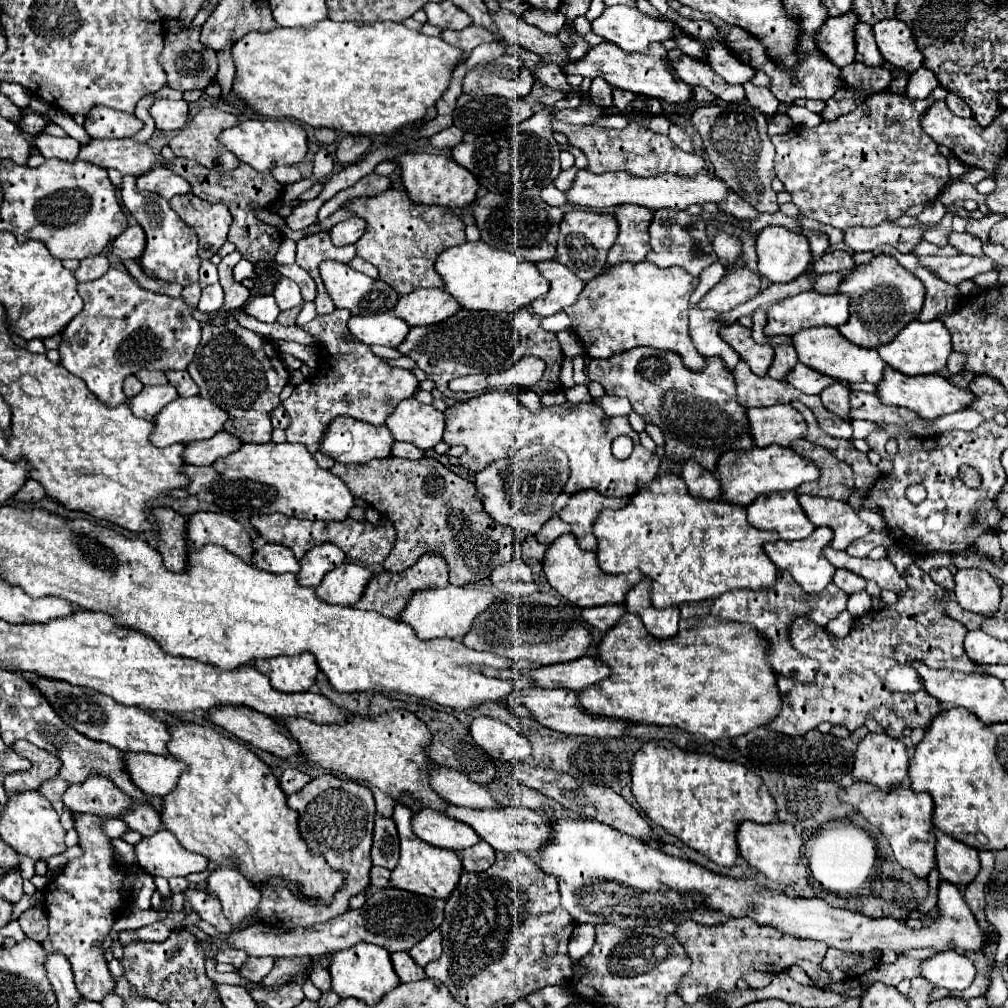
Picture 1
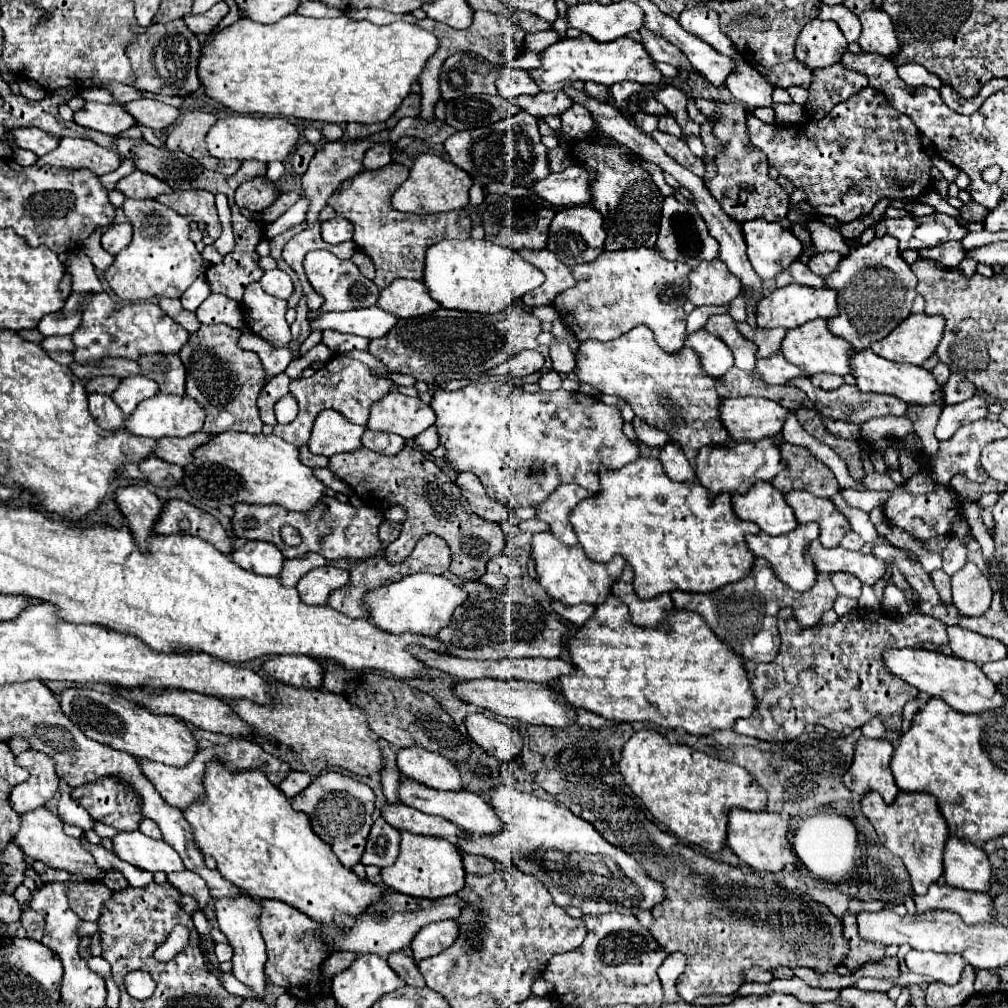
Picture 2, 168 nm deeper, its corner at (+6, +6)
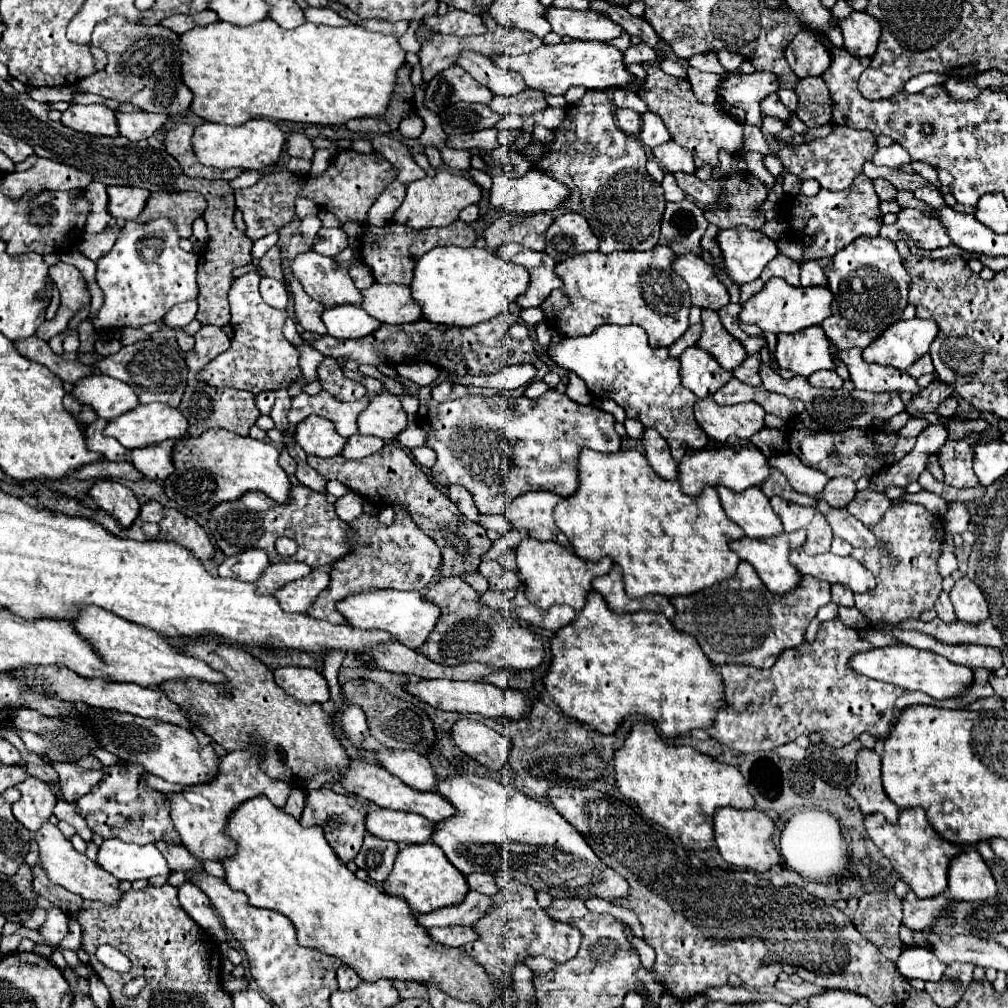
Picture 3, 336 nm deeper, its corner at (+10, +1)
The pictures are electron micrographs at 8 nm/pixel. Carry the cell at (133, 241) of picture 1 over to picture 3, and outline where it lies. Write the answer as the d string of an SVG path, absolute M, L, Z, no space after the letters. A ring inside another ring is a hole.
M103 231L103 233L97 233L97 235L83 235L81 243L77 245L79 253L85 255L87 259L91 261L99 261L103 255L107 255L115 243L115 233L113 231Z

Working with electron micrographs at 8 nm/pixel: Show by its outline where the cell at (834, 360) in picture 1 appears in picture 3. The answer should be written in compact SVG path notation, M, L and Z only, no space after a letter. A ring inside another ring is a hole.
M820 325L803 329L799 333L779 334L775 357L781 369L789 369L801 377L809 377L821 369L835 369L831 343L823 335Z

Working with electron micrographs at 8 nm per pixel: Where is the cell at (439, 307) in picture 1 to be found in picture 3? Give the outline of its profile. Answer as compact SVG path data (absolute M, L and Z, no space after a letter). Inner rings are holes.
M373 283L371 287L363 289L361 295L361 307L379 323L403 325L421 319L421 309L413 301L411 289L405 285Z

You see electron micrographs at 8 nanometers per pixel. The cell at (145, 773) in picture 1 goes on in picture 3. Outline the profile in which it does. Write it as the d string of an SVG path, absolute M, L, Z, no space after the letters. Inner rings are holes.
M249 745L243 751L233 751L219 763L217 777L207 785L195 785L185 789L183 793L171 793L171 819L175 823L175 829L181 835L181 841L185 849L195 855L199 861L223 861L227 857L233 857L237 851L237 843L227 835L227 823L233 811L253 799L253 797L267 797L275 807L283 809L289 797L291 787L283 781L271 779L265 775L265 771L259 767L261 753L257 745Z

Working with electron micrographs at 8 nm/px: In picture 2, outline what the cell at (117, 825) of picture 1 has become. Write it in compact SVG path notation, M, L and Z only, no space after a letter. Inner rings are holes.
M59 786L61 798L59 798L59 818L63 824L71 824L71 826L79 826L83 828L83 832L93 830L95 828L95 820L85 812L85 808L81 804L77 804L75 800L69 798L69 786Z

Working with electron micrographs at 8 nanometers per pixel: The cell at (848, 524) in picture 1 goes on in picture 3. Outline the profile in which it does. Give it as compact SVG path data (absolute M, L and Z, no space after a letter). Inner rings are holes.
M771 497L771 507L779 515L785 531L807 531L807 541L803 545L803 551L807 555L819 555L829 551L833 533L827 519L815 507L801 507L779 497Z

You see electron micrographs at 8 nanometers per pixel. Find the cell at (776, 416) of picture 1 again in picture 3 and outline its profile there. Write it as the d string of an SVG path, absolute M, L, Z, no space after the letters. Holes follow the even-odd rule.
M711 397L697 401L693 407L695 421L715 441L725 443L729 437L749 439L763 429L765 411L757 403L739 403L731 407L717 405Z

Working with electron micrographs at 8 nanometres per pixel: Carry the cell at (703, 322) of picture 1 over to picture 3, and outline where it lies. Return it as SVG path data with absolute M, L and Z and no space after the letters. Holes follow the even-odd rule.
M697 345L685 349L679 361L681 361L679 375L683 387L693 391L699 399L711 397L733 377L731 371L719 367L719 363Z

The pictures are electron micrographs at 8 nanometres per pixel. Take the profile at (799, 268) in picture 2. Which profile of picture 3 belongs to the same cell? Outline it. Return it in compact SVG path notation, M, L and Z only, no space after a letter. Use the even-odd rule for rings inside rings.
M777 255L761 273L763 281L769 281L771 277L781 277L791 285L799 285L799 265L785 255Z

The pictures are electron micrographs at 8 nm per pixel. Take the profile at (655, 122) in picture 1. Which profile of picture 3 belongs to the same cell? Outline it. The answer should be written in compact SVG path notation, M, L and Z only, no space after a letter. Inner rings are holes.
M617 109L615 111L615 121L617 121L619 129L625 131L627 135L633 135L633 137L639 135L639 119L641 119L641 115L631 109Z

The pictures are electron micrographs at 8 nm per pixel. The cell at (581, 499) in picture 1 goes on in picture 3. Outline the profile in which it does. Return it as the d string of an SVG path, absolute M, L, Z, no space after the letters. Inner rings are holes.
M549 491L523 493L507 503L505 517L511 527L529 531L529 537L539 541L557 541L569 545L569 539L555 527L553 507L561 501L559 495Z

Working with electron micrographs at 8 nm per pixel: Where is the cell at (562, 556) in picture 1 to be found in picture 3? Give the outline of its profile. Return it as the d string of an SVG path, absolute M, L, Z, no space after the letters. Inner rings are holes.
M527 537L517 547L517 569L523 579L525 597L539 609L547 609L551 605L571 605L575 611L581 611L585 597L591 591L591 581L608 573L615 564L617 565L611 557L601 557L599 561L579 559L573 549L563 547L555 541L543 543Z

